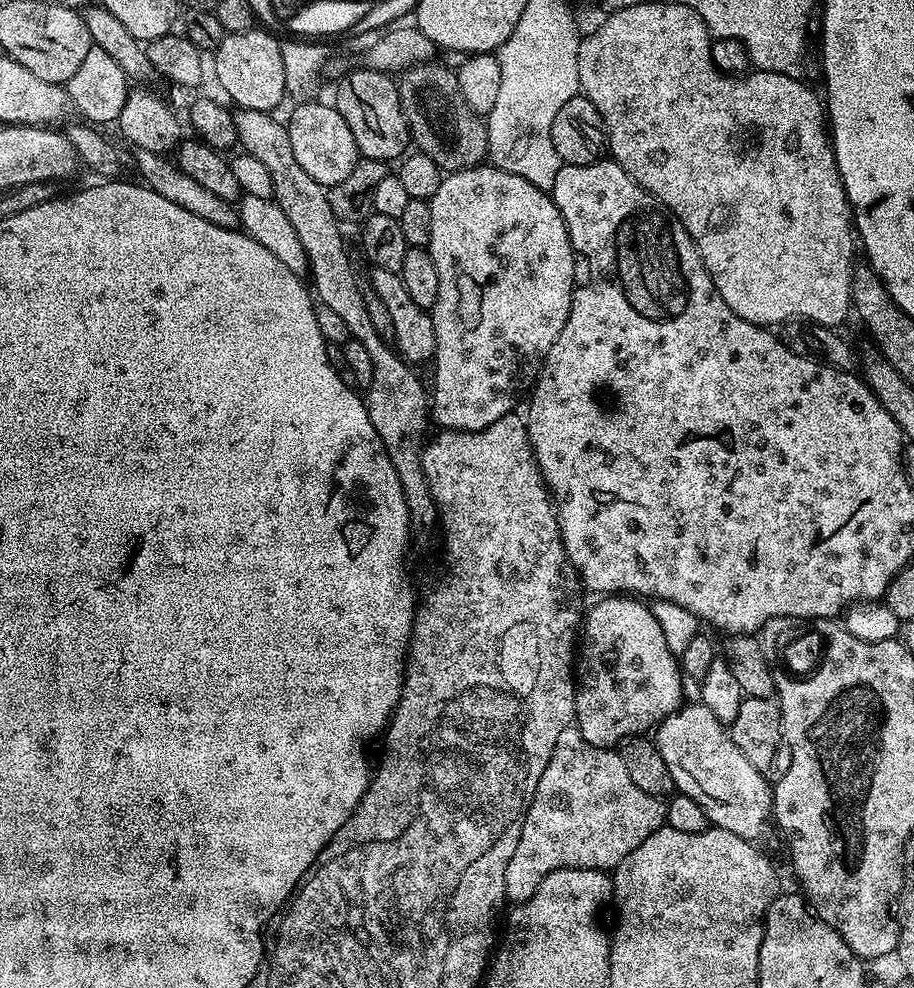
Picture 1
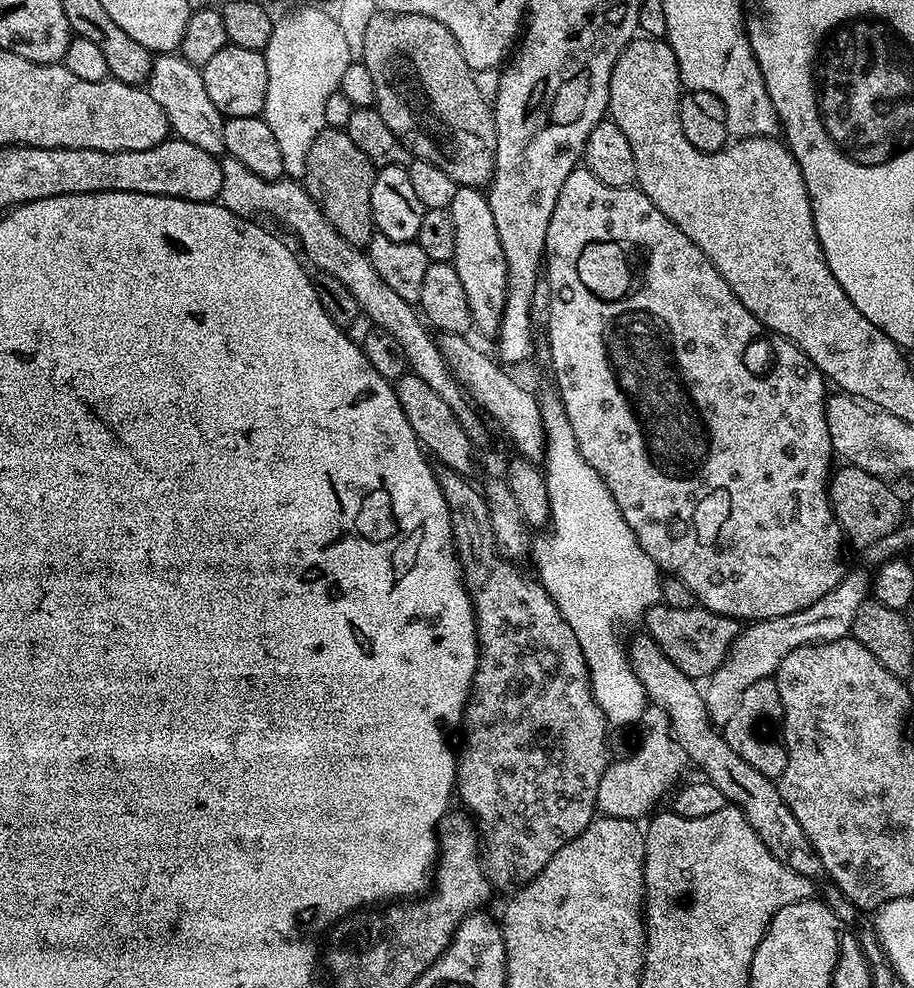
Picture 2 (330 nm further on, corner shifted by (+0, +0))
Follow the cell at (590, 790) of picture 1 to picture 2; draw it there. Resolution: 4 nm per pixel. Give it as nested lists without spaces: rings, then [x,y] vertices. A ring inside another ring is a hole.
[[[645,708],[642,727],[644,737],[641,738],[640,744],[638,740],[638,747],[632,755],[625,760],[612,760],[606,774],[602,776],[602,782],[598,784],[596,806],[603,815],[635,821],[639,821],[640,816],[647,817],[657,807],[655,804],[673,791],[677,783],[675,780],[679,778],[684,764],[686,765],[684,752],[672,737],[672,723],[663,708]]]

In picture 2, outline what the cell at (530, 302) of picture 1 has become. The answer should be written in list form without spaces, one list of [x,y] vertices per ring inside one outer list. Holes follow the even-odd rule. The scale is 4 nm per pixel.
[[[457,187],[450,211],[454,218],[454,254],[450,262],[458,270],[458,279],[466,289],[472,327],[477,333],[499,333],[506,302],[506,258],[502,254],[502,242],[498,242],[498,226],[494,226],[488,197],[478,188]]]

